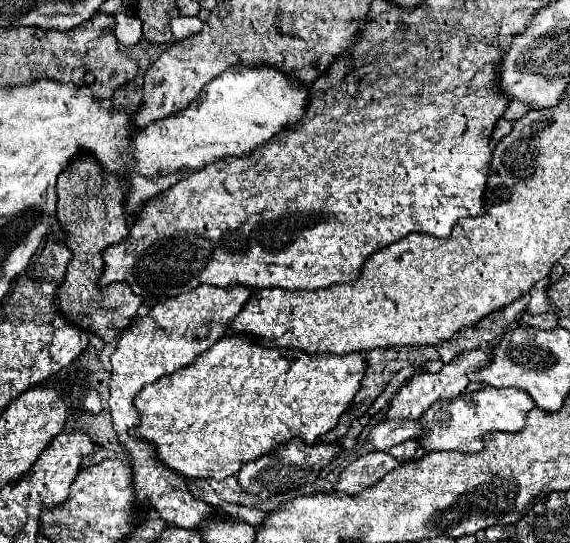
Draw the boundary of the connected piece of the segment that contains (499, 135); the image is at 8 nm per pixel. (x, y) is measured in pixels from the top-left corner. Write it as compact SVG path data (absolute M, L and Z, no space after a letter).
M500 118L498 122L496 122L496 128L494 128L494 132L492 132L492 140L494 142L498 142L498 140L502 140L508 132L512 130L512 122L506 122L504 118Z

